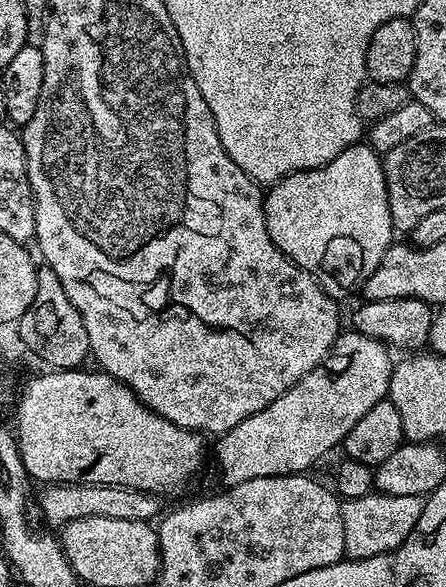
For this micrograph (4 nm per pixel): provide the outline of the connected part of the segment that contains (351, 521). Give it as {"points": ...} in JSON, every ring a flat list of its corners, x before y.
{"points":[[376,492,358,498,346,498,341,503,345,558,370,558,398,550,411,536,423,512,422,496,387,496]]}

